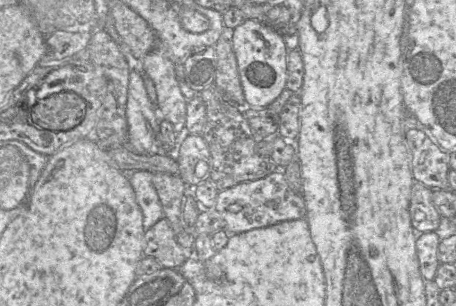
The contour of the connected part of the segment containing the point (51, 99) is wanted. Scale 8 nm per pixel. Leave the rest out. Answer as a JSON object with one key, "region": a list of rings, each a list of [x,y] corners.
{"region":[[[62,91],[38,100],[29,110],[33,122],[42,129],[61,132],[72,130],[82,122],[86,104],[76,93]]]}

